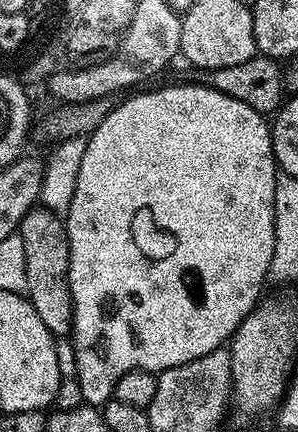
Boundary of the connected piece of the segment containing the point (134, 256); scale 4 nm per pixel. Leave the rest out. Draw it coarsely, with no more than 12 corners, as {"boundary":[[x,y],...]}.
{"boundary":[[199,81],[87,135],[74,377],[221,349],[261,301],[269,119]]}

